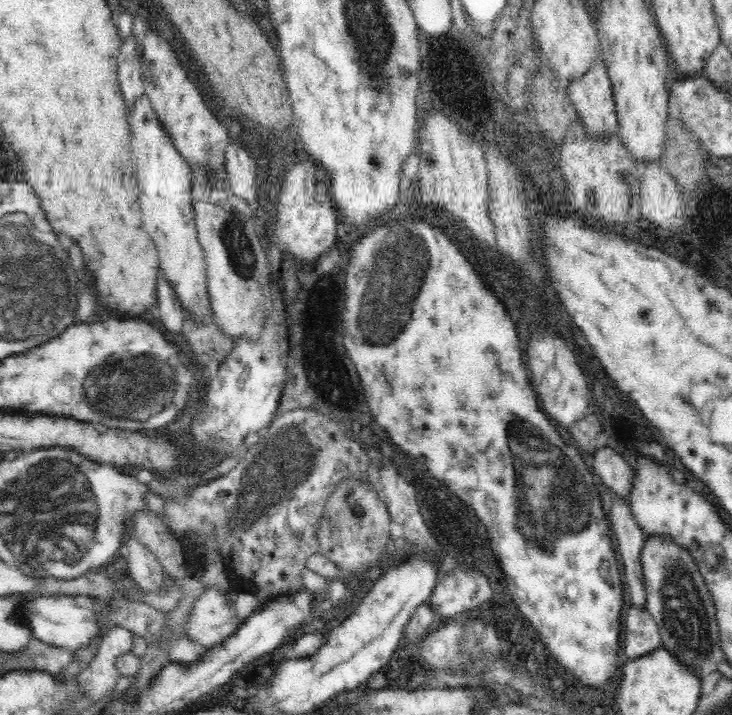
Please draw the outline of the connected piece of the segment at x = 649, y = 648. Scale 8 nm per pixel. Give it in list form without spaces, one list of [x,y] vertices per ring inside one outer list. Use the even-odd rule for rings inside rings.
[[[632,603],[626,615],[627,640],[623,653],[638,658],[663,646],[659,626],[649,610]]]

